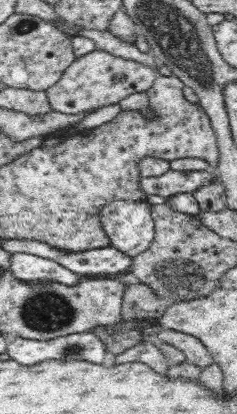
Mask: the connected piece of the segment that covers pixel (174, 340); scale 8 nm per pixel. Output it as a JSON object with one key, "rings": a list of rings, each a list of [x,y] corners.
{"rings":[[[162,328],[157,333],[157,338],[182,351],[188,363],[192,363],[202,369],[206,369],[208,365],[215,363],[213,355],[197,337],[176,330]]]}

